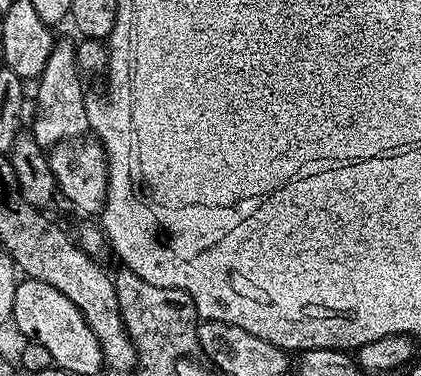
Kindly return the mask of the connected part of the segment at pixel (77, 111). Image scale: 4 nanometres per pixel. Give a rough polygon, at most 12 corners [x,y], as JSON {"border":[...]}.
{"border":[[57,41],[30,131],[53,148],[89,133],[72,42]]}

